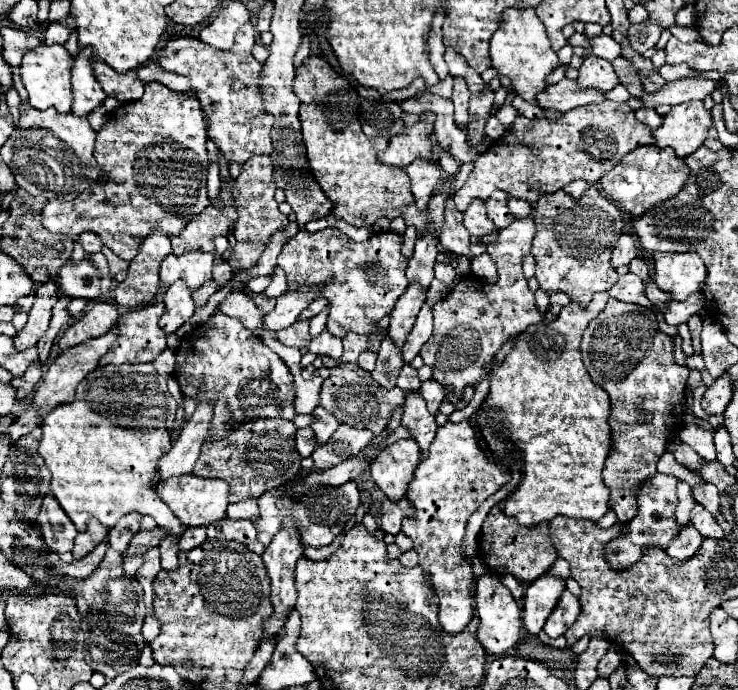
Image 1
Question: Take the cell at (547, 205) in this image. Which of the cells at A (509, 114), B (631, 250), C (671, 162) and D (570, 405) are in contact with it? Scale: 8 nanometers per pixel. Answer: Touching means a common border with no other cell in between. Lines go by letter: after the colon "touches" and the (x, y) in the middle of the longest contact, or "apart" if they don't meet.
A: apart
B: touches (613, 250)
C: touches (617, 205)
D: touches (594, 295)

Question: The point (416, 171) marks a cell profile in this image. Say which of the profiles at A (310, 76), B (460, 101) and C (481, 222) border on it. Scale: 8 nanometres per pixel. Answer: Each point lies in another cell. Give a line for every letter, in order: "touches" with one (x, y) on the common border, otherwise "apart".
A: touches (412, 193)
B: apart
C: apart

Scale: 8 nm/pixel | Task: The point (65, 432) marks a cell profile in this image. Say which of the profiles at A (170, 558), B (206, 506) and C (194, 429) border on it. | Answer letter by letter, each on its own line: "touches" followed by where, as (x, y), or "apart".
A: touches (174, 537)
B: touches (168, 507)
C: touches (163, 455)

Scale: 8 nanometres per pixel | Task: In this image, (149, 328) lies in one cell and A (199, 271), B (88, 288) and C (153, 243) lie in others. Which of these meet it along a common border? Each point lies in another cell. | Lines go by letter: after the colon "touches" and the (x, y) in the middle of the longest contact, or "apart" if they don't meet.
A: apart
B: apart
C: touches (141, 306)

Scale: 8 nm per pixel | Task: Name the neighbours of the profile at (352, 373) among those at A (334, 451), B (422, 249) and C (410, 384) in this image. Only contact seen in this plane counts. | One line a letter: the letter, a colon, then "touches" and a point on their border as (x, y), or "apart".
A: touches (360, 428)
B: apart
C: touches (402, 390)

